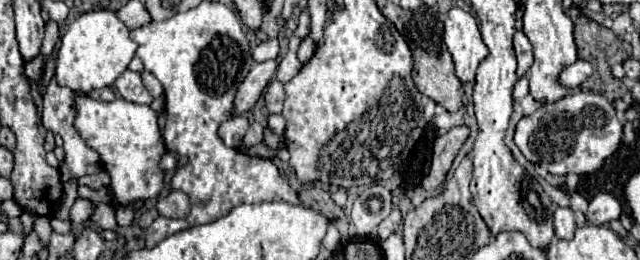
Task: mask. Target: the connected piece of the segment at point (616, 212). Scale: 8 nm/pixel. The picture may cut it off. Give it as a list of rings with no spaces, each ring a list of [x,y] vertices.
[[[597,194],[589,202],[585,216],[591,224],[609,224],[611,220],[617,220],[621,216],[621,204],[611,194]]]

